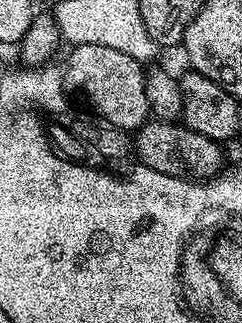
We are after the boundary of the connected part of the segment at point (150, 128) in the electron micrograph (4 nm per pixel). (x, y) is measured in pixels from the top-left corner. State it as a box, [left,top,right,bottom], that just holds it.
[133,120,224,180]

